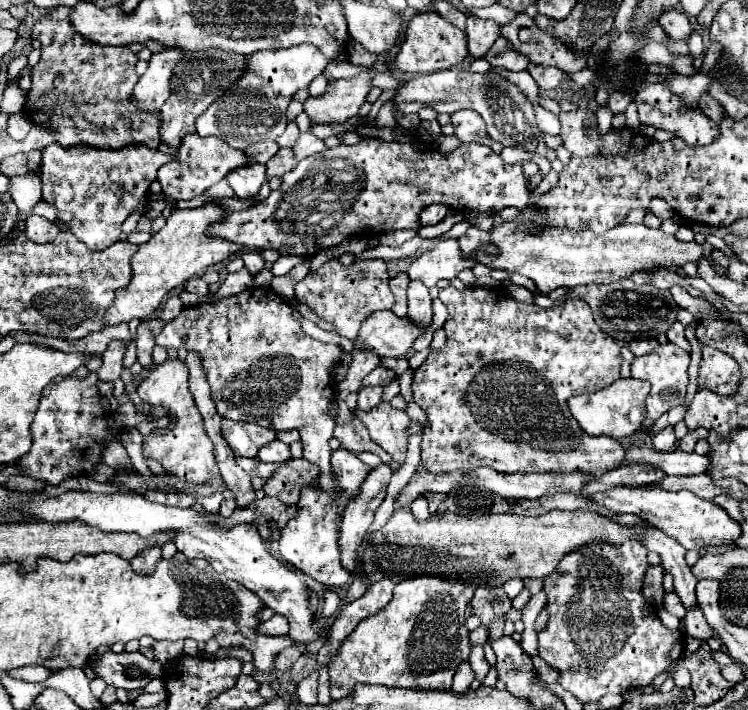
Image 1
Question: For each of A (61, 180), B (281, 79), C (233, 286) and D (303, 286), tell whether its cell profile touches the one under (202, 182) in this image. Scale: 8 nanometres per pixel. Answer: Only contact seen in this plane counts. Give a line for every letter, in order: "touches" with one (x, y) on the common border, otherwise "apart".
A: touches (160, 166)
B: touches (208, 136)
C: apart
D: apart

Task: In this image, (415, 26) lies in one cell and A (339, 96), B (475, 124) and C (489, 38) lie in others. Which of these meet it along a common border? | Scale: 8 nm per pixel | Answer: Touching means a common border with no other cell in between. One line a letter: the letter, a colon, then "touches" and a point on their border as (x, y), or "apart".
A: apart
B: apart
C: touches (466, 45)

